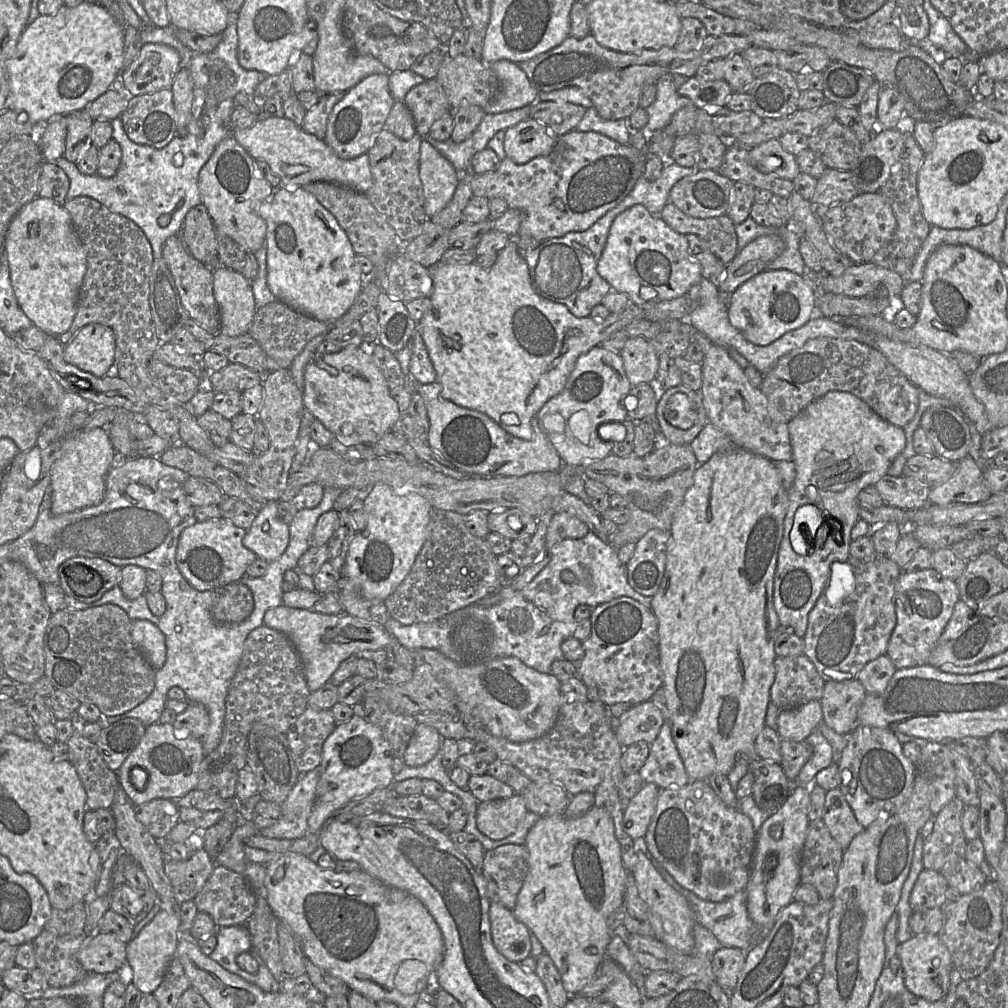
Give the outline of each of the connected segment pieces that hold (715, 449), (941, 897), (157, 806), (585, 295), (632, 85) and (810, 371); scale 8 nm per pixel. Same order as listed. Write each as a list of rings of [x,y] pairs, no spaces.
[[[710,422],[704,425],[689,446],[694,452],[698,465],[708,461],[716,453],[741,449]]]
[[[924,868],[910,894],[909,901],[913,912],[943,908],[947,903],[945,897],[947,888],[947,881],[940,872]]]
[[[158,798],[135,805],[135,814],[149,833],[156,839],[167,837],[180,822],[179,806],[176,800]]]
[[[614,207],[587,230],[569,232],[562,237],[546,239],[532,251],[524,253],[523,256],[527,263],[531,284],[535,292],[544,299],[564,304],[575,317],[590,316],[592,308],[601,304],[602,299],[612,289],[609,283],[598,274],[596,269],[597,262],[606,245],[611,224],[620,213],[629,208],[626,207],[622,211],[619,211],[619,207]]]
[[[593,34],[584,38],[568,36],[557,47],[542,53],[536,57],[519,63],[520,68],[527,75],[530,83],[538,92],[550,92],[566,87],[578,87],[592,101],[601,118],[605,120],[627,119],[637,108],[643,88],[646,85],[657,84],[658,80],[665,74],[684,75],[688,78],[694,77],[698,69],[704,64],[730,57],[734,54],[744,52],[752,46],[747,35],[708,35],[702,45],[689,52],[679,52],[674,47],[662,47],[660,49],[638,50],[632,53],[614,51],[600,45]]]
[[[830,337],[808,340],[800,348],[779,358],[774,367],[763,375],[759,388],[767,398],[769,407],[774,410],[776,420],[786,424],[809,403],[834,390],[857,396],[881,418],[901,428],[913,419],[919,405],[919,388],[912,384],[879,350],[855,340]]]

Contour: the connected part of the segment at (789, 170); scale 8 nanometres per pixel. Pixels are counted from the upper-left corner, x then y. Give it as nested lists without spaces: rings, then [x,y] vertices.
[[[778,139],[762,142],[749,150],[749,162],[769,178],[792,181],[800,173],[796,156],[784,150]]]

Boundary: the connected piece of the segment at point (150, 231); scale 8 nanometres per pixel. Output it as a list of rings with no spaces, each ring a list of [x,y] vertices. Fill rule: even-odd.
[[[239,13],[228,14],[228,25],[222,33],[222,40],[218,46],[208,53],[194,53],[187,63],[194,84],[194,100],[192,106],[192,119],[188,126],[188,134],[185,137],[175,136],[165,147],[156,149],[149,145],[142,145],[133,142],[126,134],[120,117],[111,120],[115,139],[122,151],[120,166],[116,174],[110,178],[100,175],[86,175],[79,171],[76,163],[68,161],[64,156],[55,161],[67,174],[70,185],[66,194],[65,202],[78,196],[89,196],[96,199],[109,210],[131,219],[137,224],[152,247],[153,258],[162,257],[162,249],[165,241],[170,236],[179,236],[188,211],[201,204],[201,195],[198,187],[199,173],[209,158],[214,153],[217,146],[226,138],[233,136],[231,129],[231,114],[235,109],[233,100],[237,93],[244,92],[254,95],[258,84],[266,77],[256,70],[244,69],[238,61],[238,34],[237,20]],[[169,214],[171,216],[169,224],[161,227],[158,223],[160,215]]]

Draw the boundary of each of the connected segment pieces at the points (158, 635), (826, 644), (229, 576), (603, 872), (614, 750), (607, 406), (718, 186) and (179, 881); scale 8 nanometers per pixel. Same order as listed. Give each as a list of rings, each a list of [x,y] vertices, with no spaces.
[[[134,620],[132,638],[144,657],[155,669],[159,670],[166,662],[166,640],[162,631],[148,620]]]
[[[877,556],[871,561],[849,558],[855,578],[853,591],[836,604],[830,604],[826,588],[808,614],[808,625],[803,637],[804,651],[820,675],[829,680],[831,673],[849,671],[856,679],[858,672],[870,661],[886,655],[897,618],[894,606],[896,584],[903,572],[888,556]]]
[[[223,517],[197,521],[185,528],[176,552],[176,563],[183,577],[197,590],[207,591],[239,582],[246,576],[247,568],[258,558],[244,547],[247,530],[234,525]]]
[[[593,806],[586,814],[579,818],[569,819],[564,815],[541,816],[539,820],[529,830],[525,846],[529,853],[529,871],[524,881],[523,887],[518,895],[516,906],[513,909],[515,918],[525,924],[528,929],[538,938],[544,951],[551,957],[557,967],[564,989],[575,996],[582,988],[598,973],[600,965],[607,958],[607,946],[613,936],[613,932],[608,928],[607,919],[612,912],[621,908],[626,891],[628,871],[622,861],[621,846],[615,837],[615,828],[610,814],[596,806]]]
[[[573,693],[563,695],[557,720],[543,736],[517,743],[479,729],[475,742],[491,747],[499,760],[511,764],[532,782],[558,783],[570,796],[594,792],[607,777],[611,777],[619,788],[626,776],[621,768],[624,748],[617,739],[615,720],[609,707],[601,701],[581,702]]]
[[[595,346],[577,359],[563,391],[548,400],[537,414],[539,427],[556,449],[563,465],[582,466],[612,454],[613,433],[608,429],[614,429],[628,418],[624,398],[631,387],[620,353]]]
[[[697,170],[679,180],[670,190],[669,202],[694,218],[711,218],[727,213],[734,182],[713,170]]]
[[[199,847],[187,860],[172,860],[165,856],[165,873],[172,883],[177,903],[194,900],[215,866],[215,859],[203,847]]]

